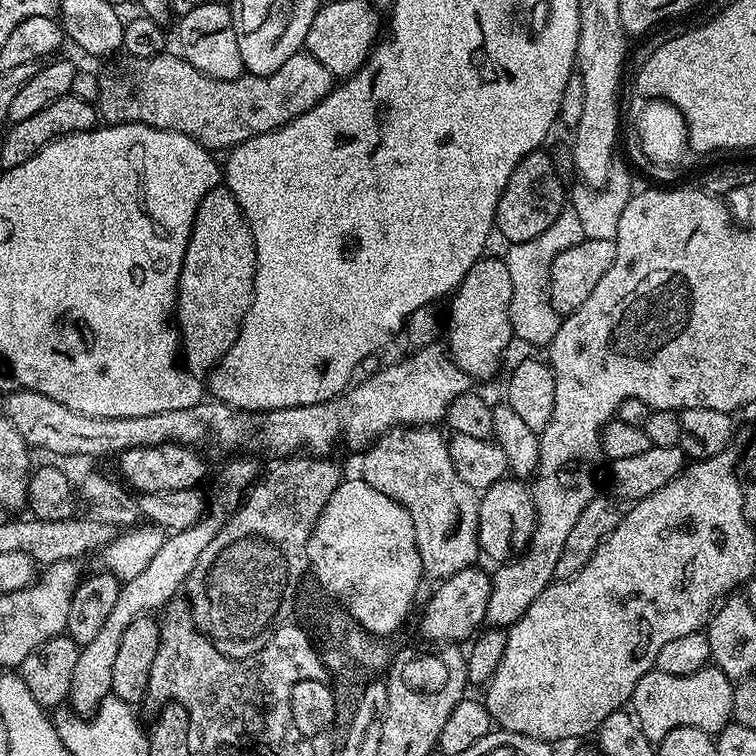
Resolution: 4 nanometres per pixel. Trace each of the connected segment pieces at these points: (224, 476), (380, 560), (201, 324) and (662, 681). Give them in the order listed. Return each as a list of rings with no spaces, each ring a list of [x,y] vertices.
[[[242,458],[229,459],[223,465],[225,468],[221,470],[220,477],[216,480],[216,489],[213,490],[212,496],[210,492],[210,503],[207,505],[206,514],[201,517],[200,521],[188,529],[182,529],[180,532],[173,531],[165,535],[161,549],[146,565],[146,570],[142,570],[142,574],[138,574],[135,578],[121,583],[118,602],[115,603],[114,610],[110,610],[110,614],[106,617],[102,631],[88,644],[83,645],[78,654],[78,663],[74,666],[71,703],[76,703],[80,708],[95,710],[112,691],[114,657],[118,654],[118,645],[122,643],[122,633],[126,631],[126,626],[130,626],[134,618],[147,616],[163,609],[169,602],[181,595],[182,589],[188,583],[190,570],[194,570],[194,562],[198,562],[202,550],[210,546],[214,534],[222,530],[228,517],[240,507],[246,493],[257,479],[258,471],[256,472],[255,462],[238,459]]]
[[[355,478],[356,480],[341,479],[340,484],[334,490],[334,494],[330,494],[330,502],[326,502],[326,506],[322,510],[322,514],[318,518],[318,522],[314,526],[314,530],[308,539],[308,567],[311,575],[316,575],[316,580],[333,596],[333,601],[339,602],[343,607],[347,608],[348,613],[361,624],[367,632],[371,632],[373,636],[388,638],[391,632],[396,632],[404,624],[404,619],[408,616],[408,611],[412,608],[412,599],[416,596],[416,591],[420,588],[420,580],[422,581],[422,569],[420,567],[420,555],[418,554],[418,546],[414,542],[414,524],[410,522],[410,514],[406,514],[406,510],[398,502],[394,502],[394,498],[386,498],[386,494],[382,494],[382,490],[378,490],[374,486],[370,486],[363,478]]]
[[[217,186],[208,191],[206,198],[202,198],[196,211],[176,291],[174,323],[178,329],[178,348],[182,353],[182,363],[190,375],[204,378],[217,368],[220,360],[226,356],[226,350],[234,346],[255,297],[256,243],[252,228],[238,206],[236,195],[226,186]]]
[[[709,666],[698,670],[694,674],[662,674],[655,670],[647,672],[642,678],[638,678],[638,686],[634,686],[630,701],[631,711],[636,721],[640,724],[642,734],[654,742],[666,738],[670,730],[678,726],[694,726],[701,728],[703,732],[718,734],[732,720],[732,689],[733,681],[720,668]]]

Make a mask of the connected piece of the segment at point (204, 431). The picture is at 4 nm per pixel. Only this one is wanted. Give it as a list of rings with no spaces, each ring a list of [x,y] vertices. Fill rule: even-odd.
[[[443,343],[428,344],[408,355],[412,356],[378,369],[357,388],[349,387],[336,399],[324,404],[294,406],[269,412],[244,412],[218,399],[205,398],[186,410],[166,410],[162,414],[146,414],[138,418],[98,418],[90,414],[78,414],[54,402],[54,398],[46,398],[46,394],[17,390],[7,393],[6,415],[29,446],[53,452],[56,456],[116,458],[131,448],[167,443],[189,445],[205,457],[213,456],[220,461],[241,453],[238,451],[250,443],[256,448],[260,447],[268,458],[295,456],[302,449],[326,452],[338,440],[354,448],[364,448],[394,428],[439,425],[445,419],[451,403],[459,395],[468,394],[473,387],[472,377],[456,366]]]

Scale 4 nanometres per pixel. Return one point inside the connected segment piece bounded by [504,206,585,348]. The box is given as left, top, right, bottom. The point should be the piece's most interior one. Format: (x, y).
(533, 319)

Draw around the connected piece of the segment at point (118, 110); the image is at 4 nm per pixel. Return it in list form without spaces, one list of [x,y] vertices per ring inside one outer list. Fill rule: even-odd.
[[[307,50],[295,52],[293,56],[286,58],[286,62],[282,62],[282,66],[274,70],[274,74],[269,76],[245,74],[233,80],[210,78],[194,70],[194,66],[190,66],[190,62],[186,62],[183,56],[168,55],[146,58],[125,55],[124,60],[116,60],[98,72],[100,82],[98,116],[105,125],[145,124],[151,128],[186,134],[194,138],[194,142],[209,150],[217,150],[216,148],[231,150],[250,138],[272,132],[275,128],[286,126],[294,118],[306,114],[314,106],[318,106],[318,102],[322,102],[322,98],[326,98],[334,87],[334,77],[330,74],[330,70],[326,70],[326,66],[322,66],[318,58],[311,56]]]

